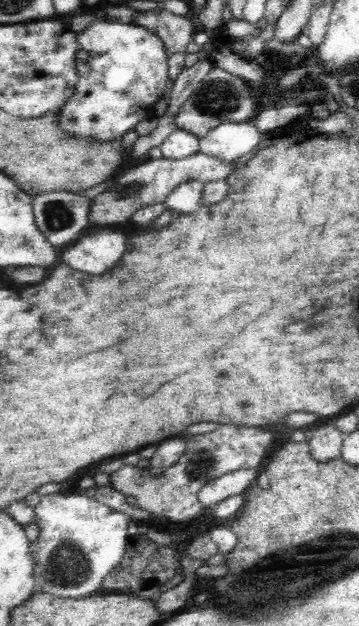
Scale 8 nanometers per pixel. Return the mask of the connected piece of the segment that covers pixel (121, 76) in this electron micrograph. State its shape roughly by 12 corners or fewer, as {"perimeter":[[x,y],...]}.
{"perimeter":[[95,19],[75,33],[77,85],[55,112],[105,143],[154,117],[163,41]]}

